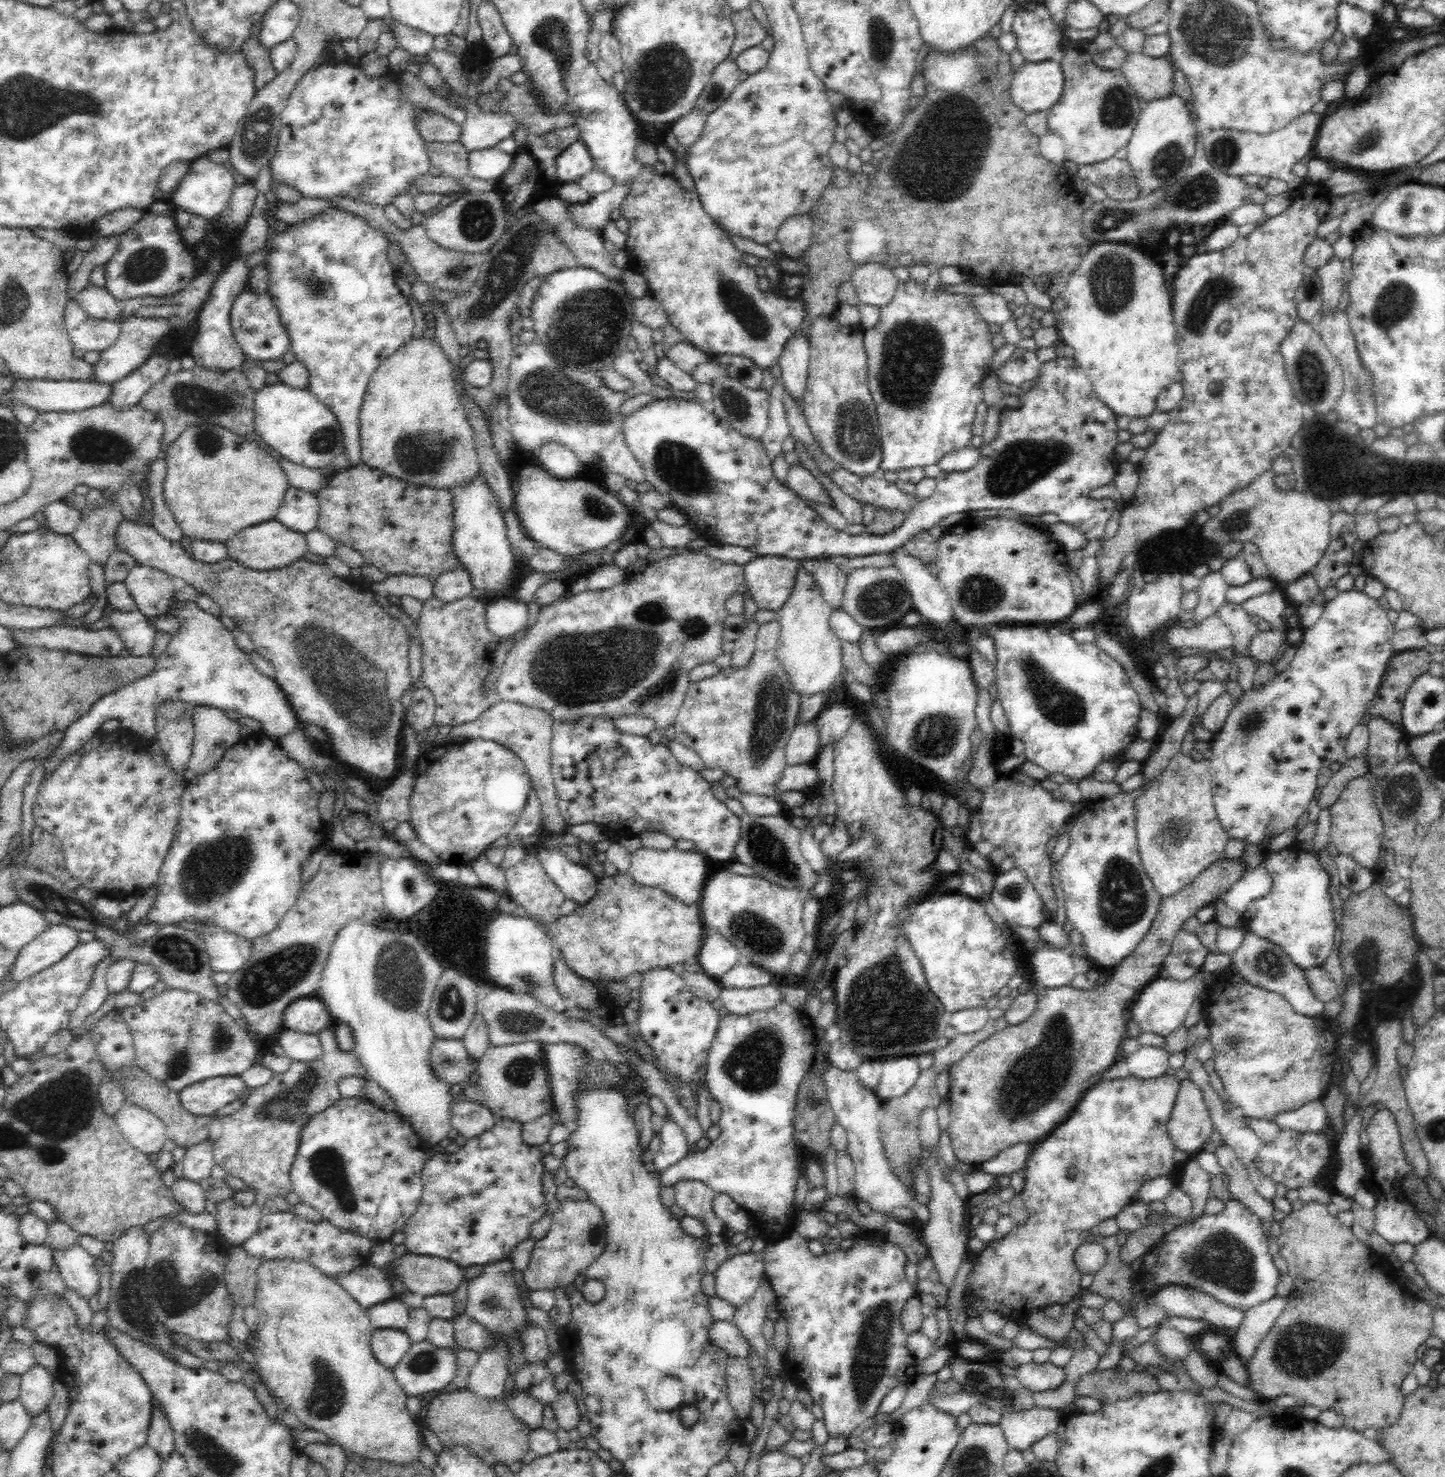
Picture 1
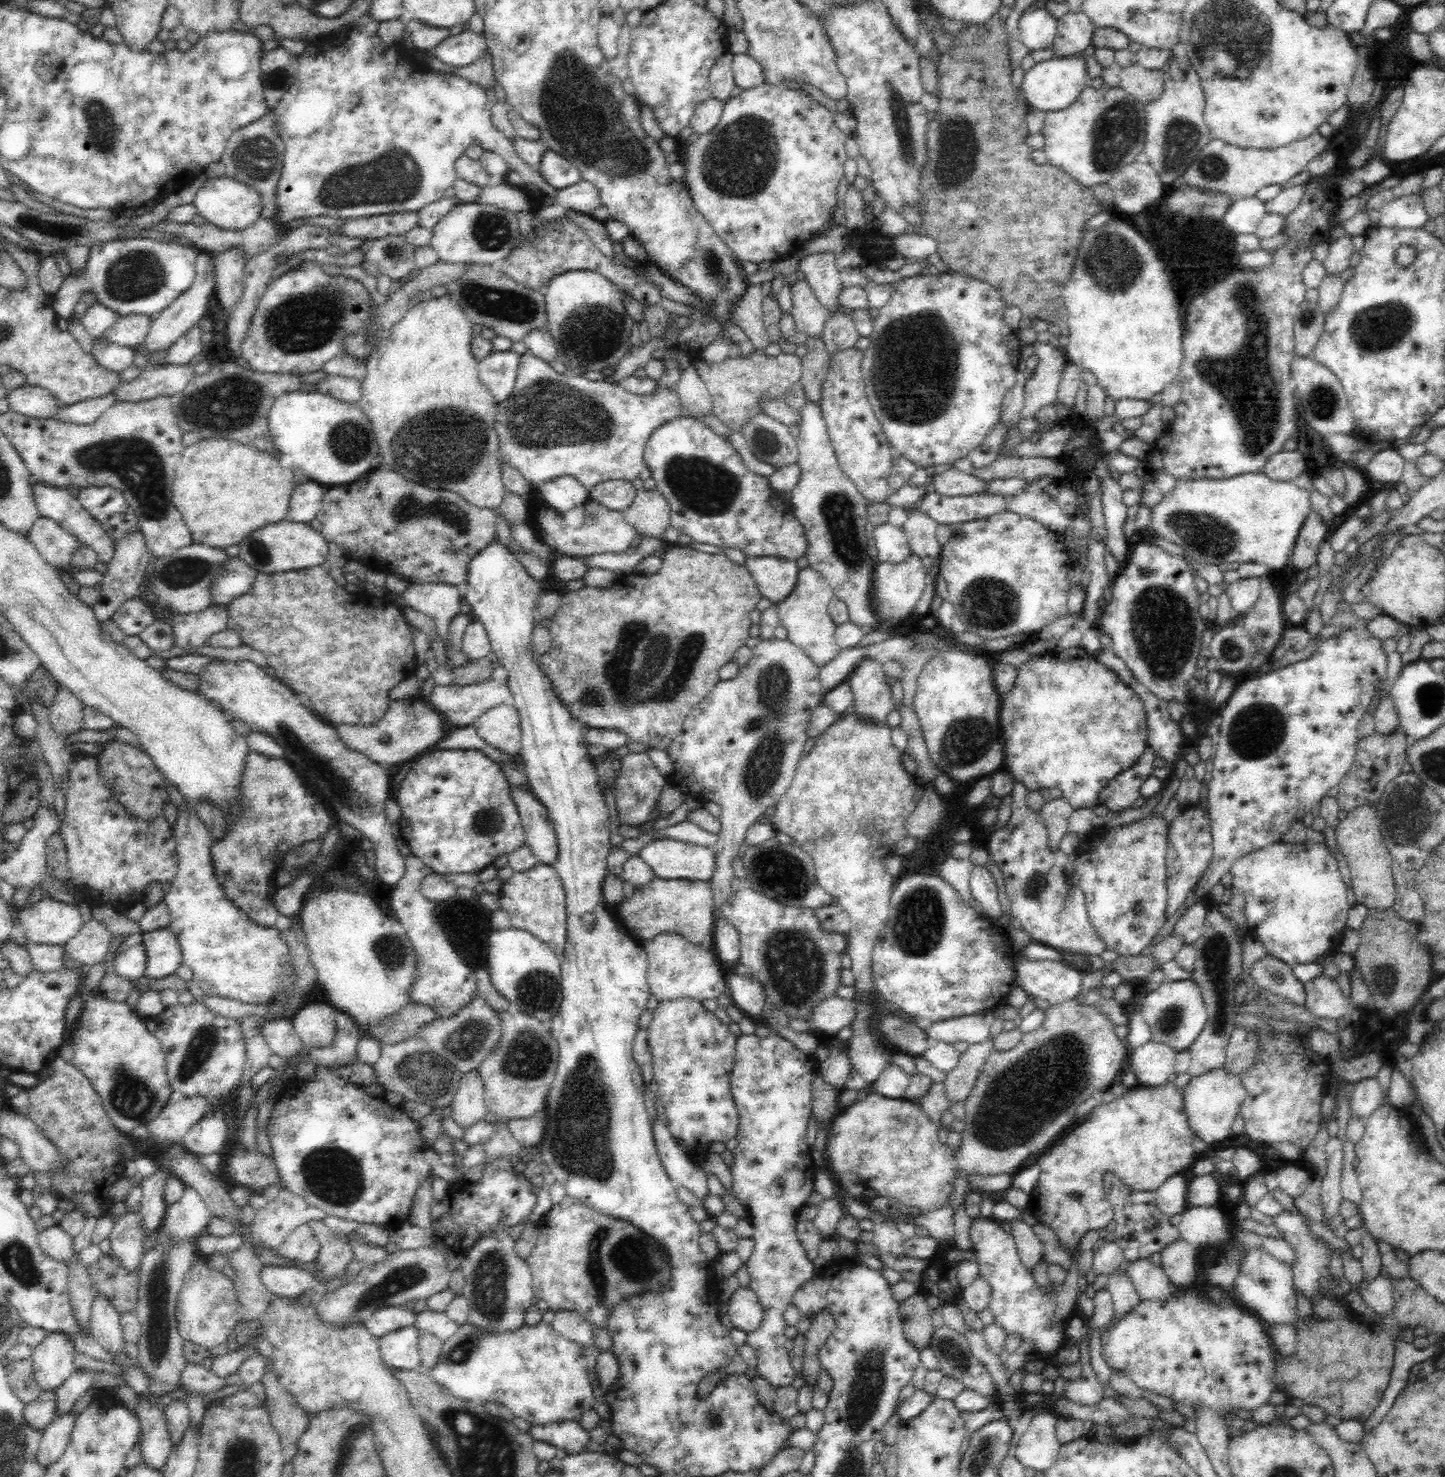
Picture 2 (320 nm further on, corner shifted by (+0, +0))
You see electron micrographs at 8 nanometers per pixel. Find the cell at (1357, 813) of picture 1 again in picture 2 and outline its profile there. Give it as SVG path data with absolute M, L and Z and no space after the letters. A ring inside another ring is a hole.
M1364 804L1348 811L1344 820L1338 822L1335 828L1338 850L1345 856L1351 873L1352 888L1357 902L1364 907L1384 911L1394 904L1395 890L1394 877L1391 864L1393 858L1383 843L1381 835L1377 806Z

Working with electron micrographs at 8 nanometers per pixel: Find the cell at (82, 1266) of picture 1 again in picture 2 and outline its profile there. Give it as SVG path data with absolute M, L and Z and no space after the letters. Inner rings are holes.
M99 1292L94 1294L90 1314L91 1336L110 1354L122 1354L124 1337L119 1313L112 1303Z

